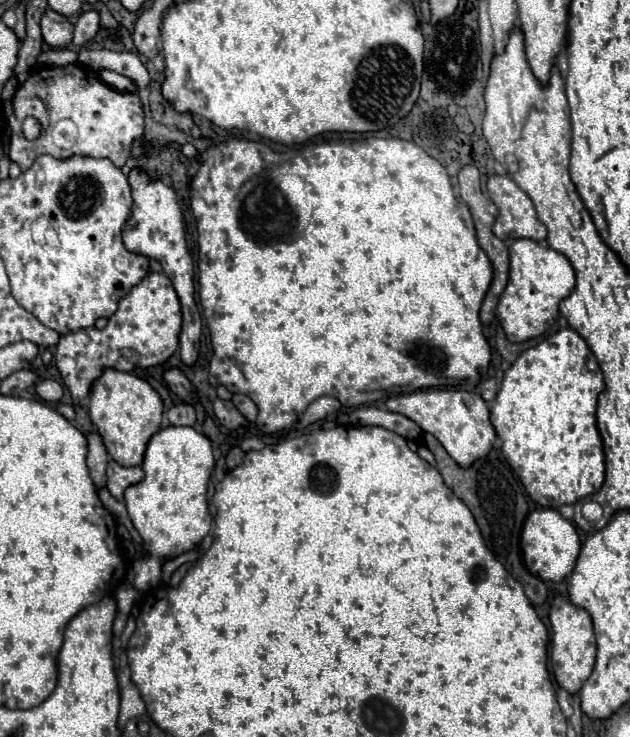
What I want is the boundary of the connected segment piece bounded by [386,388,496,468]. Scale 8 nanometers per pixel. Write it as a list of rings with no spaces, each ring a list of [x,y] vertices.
[[[455,388],[420,389],[410,394],[388,398],[386,408],[390,412],[398,412],[412,418],[424,432],[434,434],[442,442],[446,452],[464,468],[470,466],[474,460],[486,456],[496,440],[496,432],[490,424],[490,412],[486,408],[486,402],[474,392]]]

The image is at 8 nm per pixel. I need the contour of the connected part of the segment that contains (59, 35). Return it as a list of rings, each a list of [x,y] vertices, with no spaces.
[[[48,8],[42,16],[42,36],[44,36],[44,42],[52,48],[62,48],[62,46],[68,46],[72,42],[72,32],[74,32],[74,26],[68,22],[66,16],[60,16],[58,12],[54,12],[52,8]]]

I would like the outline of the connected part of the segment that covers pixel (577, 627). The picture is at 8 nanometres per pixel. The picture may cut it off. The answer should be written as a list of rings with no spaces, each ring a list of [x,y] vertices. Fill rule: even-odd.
[[[556,596],[550,608],[550,624],[552,624],[552,670],[560,688],[570,694],[576,694],[582,684],[588,680],[594,662],[596,662],[596,638],[592,630],[592,620],[586,610],[574,606],[568,598]]]

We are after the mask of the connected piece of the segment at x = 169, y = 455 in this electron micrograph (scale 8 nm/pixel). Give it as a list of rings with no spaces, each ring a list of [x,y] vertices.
[[[166,426],[148,440],[142,470],[144,470],[144,478],[138,484],[128,486],[124,492],[130,520],[132,520],[134,528],[140,532],[140,536],[144,540],[144,548],[146,548],[146,558],[136,560],[128,572],[128,582],[136,590],[140,590],[140,588],[146,590],[148,586],[156,586],[162,576],[162,562],[166,558],[172,558],[172,556],[192,550],[208,534],[208,530],[212,526],[212,516],[208,512],[206,492],[208,492],[208,482],[210,482],[210,476],[214,470],[212,444],[206,434],[198,432],[192,426]]]

